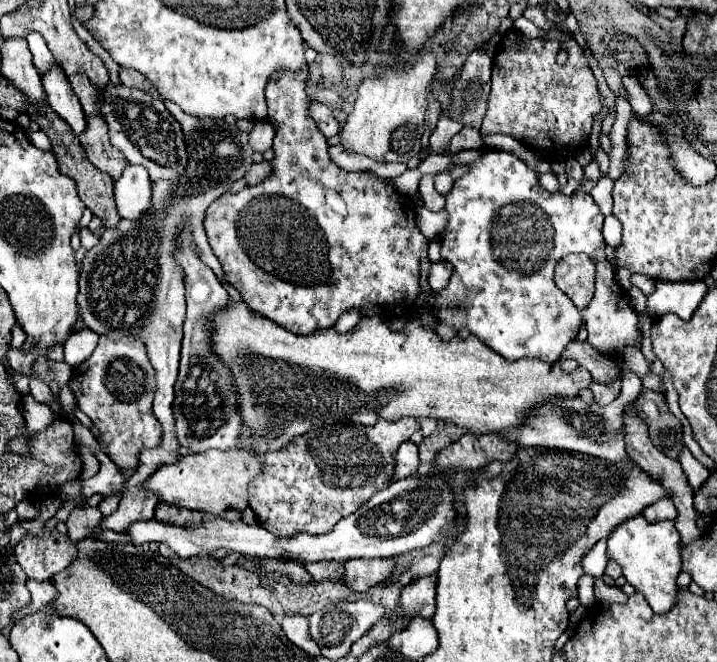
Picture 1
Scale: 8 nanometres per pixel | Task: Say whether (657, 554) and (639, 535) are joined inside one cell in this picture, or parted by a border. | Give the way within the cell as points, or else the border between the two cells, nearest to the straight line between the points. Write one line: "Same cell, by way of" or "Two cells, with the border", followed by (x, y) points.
Same cell, by way of (646, 549)

